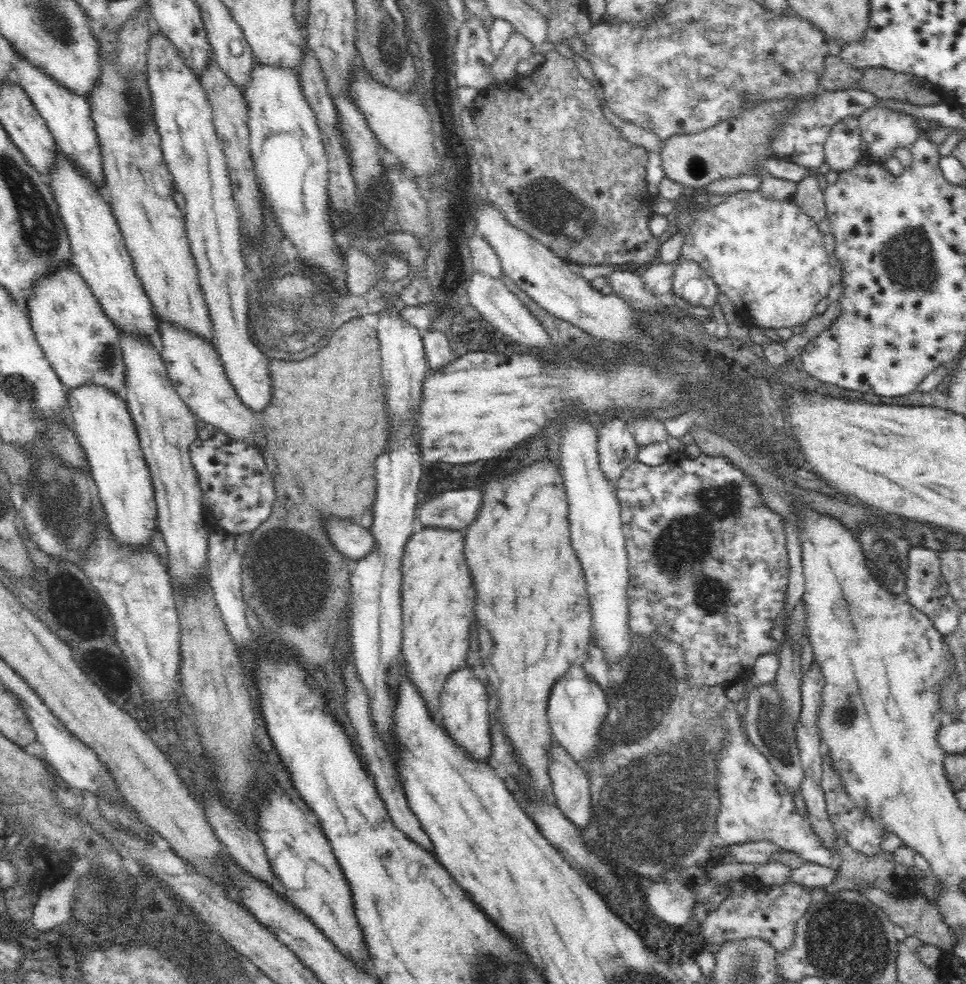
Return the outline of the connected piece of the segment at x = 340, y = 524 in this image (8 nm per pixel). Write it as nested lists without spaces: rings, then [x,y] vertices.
[[[330,518],[326,528],[333,547],[348,559],[360,560],[374,548],[374,538],[370,530],[362,527],[358,521],[350,518],[344,520]]]

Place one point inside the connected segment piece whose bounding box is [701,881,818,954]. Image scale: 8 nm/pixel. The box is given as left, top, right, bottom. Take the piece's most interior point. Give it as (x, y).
(773, 916)

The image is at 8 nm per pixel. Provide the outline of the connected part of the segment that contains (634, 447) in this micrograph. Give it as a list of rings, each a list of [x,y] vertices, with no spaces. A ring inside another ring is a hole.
[[[618,418],[602,424],[598,428],[598,434],[600,438],[597,451],[602,472],[610,481],[616,483],[624,469],[637,460],[639,446],[626,424]]]

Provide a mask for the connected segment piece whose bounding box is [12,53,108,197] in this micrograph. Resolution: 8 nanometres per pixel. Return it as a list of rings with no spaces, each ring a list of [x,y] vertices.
[[[14,54],[13,78],[26,91],[31,98],[36,110],[45,120],[51,135],[54,137],[57,146],[68,157],[72,157],[74,163],[92,177],[100,189],[101,195],[108,197],[108,190],[103,186],[103,172],[100,161],[102,153],[99,150],[98,135],[96,135],[94,120],[91,115],[90,103],[86,96],[81,93],[68,90],[60,80],[54,80],[48,76],[42,69],[28,62],[21,54]]]

